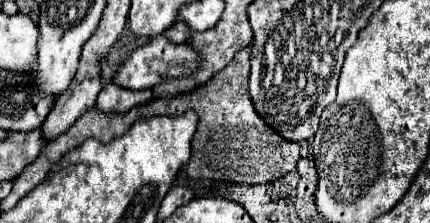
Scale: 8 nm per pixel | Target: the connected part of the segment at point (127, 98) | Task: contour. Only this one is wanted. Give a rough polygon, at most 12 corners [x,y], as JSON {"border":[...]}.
{"border":[[107,84],[95,106],[127,112],[153,98],[151,90],[127,90]]}

